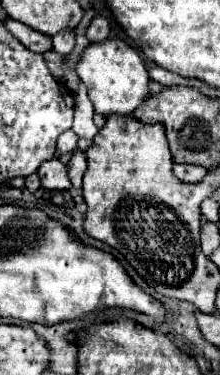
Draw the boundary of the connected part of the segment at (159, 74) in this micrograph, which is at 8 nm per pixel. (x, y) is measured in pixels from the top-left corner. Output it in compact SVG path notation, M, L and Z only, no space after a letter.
M153 67L153 69L149 71L149 75L151 75L153 81L161 83L163 87L193 87L193 89L197 89L197 91L203 89L203 83L201 83L201 81L197 81L197 79L185 79L185 77L181 77L181 75L169 73L169 71L161 69L161 67Z

